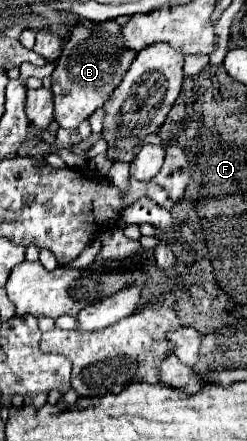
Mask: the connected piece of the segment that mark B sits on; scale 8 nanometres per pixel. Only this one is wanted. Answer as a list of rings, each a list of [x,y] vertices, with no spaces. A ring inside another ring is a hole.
[[[108,19],[102,23],[94,23],[92,29],[78,25],[72,35],[74,43],[66,43],[62,55],[52,71],[52,93],[54,93],[54,119],[60,127],[78,127],[84,119],[88,119],[98,107],[102,107],[112,91],[120,85],[124,73],[130,63],[136,59],[134,49],[120,47],[118,35],[104,35],[110,31],[110,23],[118,23],[116,19]]]

